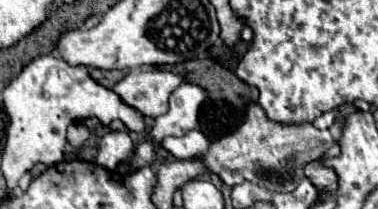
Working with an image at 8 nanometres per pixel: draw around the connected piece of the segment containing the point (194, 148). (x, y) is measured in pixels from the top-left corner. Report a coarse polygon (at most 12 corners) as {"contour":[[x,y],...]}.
{"contour":[[201,131],[165,137],[161,147],[177,159],[207,151],[209,139]]}

